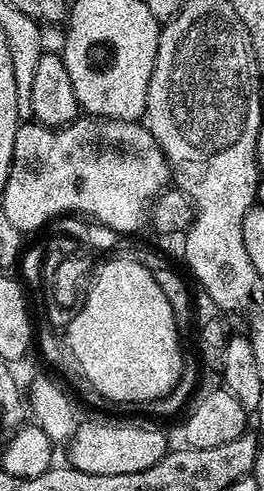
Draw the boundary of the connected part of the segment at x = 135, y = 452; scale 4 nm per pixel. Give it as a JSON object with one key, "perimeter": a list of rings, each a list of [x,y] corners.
{"perimeter":[[[90,417],[79,420],[70,436],[69,468],[79,469],[88,475],[128,475],[132,471],[148,471],[168,452],[166,433],[142,421],[117,421],[114,417]]]}

